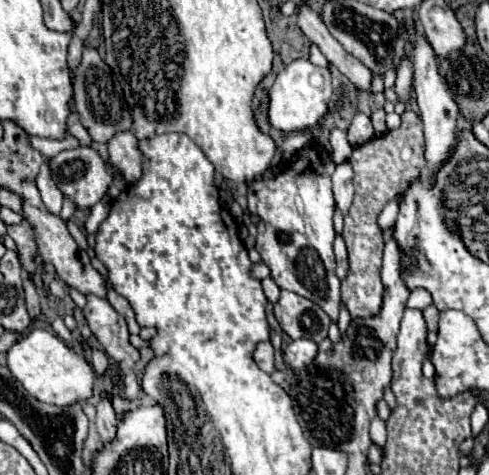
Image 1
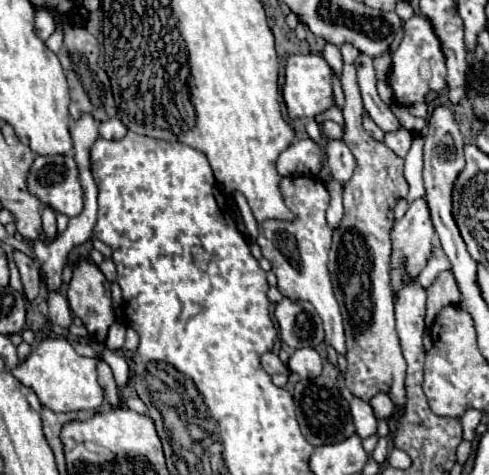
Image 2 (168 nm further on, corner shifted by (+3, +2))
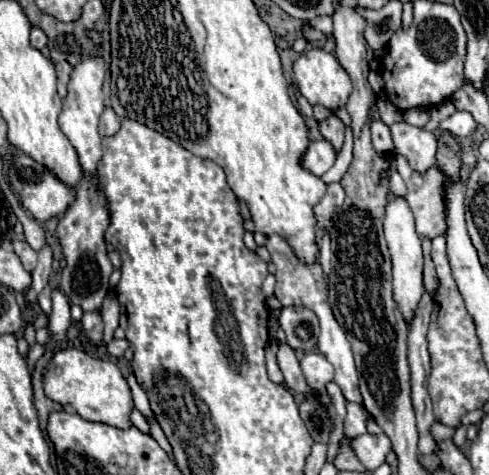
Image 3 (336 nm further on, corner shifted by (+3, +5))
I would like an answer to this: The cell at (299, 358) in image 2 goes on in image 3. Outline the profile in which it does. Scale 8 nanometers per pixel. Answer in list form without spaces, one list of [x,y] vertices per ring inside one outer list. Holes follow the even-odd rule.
[[[313,352],[305,354],[305,358],[301,360],[301,368],[307,378],[307,384],[315,390],[325,388],[333,380],[333,368],[323,354],[313,354]]]

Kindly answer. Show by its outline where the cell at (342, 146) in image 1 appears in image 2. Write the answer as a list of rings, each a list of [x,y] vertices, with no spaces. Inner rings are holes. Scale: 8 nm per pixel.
[[[325,121],[323,123],[323,133],[327,135],[327,139],[341,139],[343,137],[343,129],[335,121]]]

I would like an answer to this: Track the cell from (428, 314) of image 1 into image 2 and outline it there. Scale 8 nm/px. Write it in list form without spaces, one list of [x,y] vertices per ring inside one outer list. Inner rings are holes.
[[[443,271],[437,275],[433,285],[427,289],[427,327],[433,325],[433,319],[437,313],[447,305],[457,305],[461,299],[461,293],[457,289],[455,277],[451,271]]]

